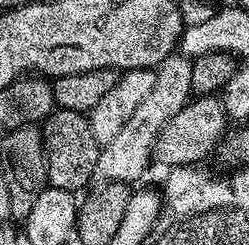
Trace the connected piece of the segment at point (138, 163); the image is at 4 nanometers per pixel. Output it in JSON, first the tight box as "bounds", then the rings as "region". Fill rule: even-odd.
{"bounds":[99,53,193,183],"region":[[[173,53],[155,69],[155,83],[149,97],[137,105],[137,111],[126,121],[117,137],[99,157],[100,172],[112,182],[133,183],[142,177],[158,144],[159,132],[171,119],[188,106],[191,95],[193,61],[181,53]]]}

